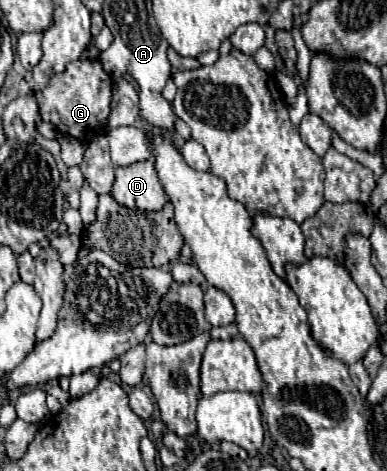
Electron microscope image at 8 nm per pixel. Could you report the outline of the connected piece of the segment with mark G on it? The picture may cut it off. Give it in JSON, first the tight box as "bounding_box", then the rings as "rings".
{"bounding_box":[42,60,112,144],"rings":[[[76,60],[66,66],[64,72],[50,78],[42,90],[42,116],[54,124],[60,134],[72,136],[82,144],[90,138],[100,136],[108,130],[106,122],[110,116],[112,102],[112,78],[104,72],[98,60]]]}

